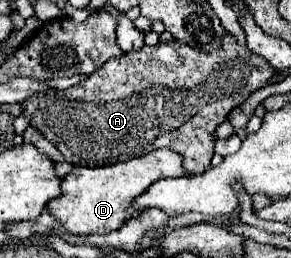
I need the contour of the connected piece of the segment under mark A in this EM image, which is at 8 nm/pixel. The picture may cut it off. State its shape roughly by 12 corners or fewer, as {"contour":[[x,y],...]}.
{"contour":[[173,39],[21,103],[75,167],[167,147],[191,175],[273,69]]}

